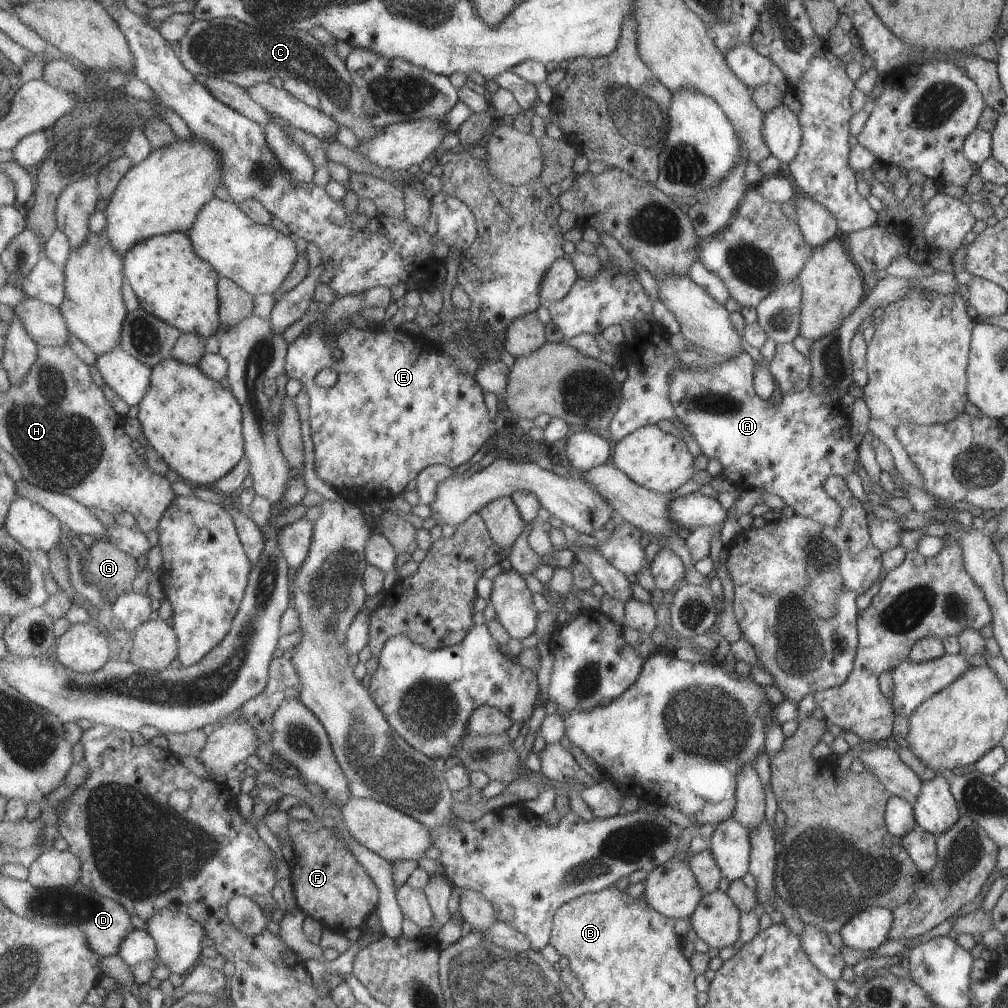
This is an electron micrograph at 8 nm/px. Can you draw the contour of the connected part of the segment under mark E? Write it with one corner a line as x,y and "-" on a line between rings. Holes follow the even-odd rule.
349,325
335,342
326,341
327,334
328,330
325,327
307,327
293,342
289,343
285,374
288,379
300,379
305,384
310,398
310,428
314,442
316,475
320,480
336,490
339,496
345,498
345,501
358,501
365,507
370,508
372,504
377,505
381,501
393,500
399,494
402,494
407,488
407,484
411,480
416,480
417,476
428,466
441,464
446,465
453,471
457,470
458,467
462,468
462,465
465,466
481,450
485,442
489,442
489,438
496,434
497,424
491,418
491,412
489,412
489,408
485,404
484,390
475,376
471,376
470,371
461,372
458,361
449,352
443,352
423,333
415,335
403,329
402,326
397,327
395,330
384,330
382,326
381,328
370,326
364,330
359,330
359,328
-
333,348
342,351
343,358
340,361
333,358
-
323,368
331,368
337,373
338,379
333,387
323,388
323,386
319,386
315,382
317,374

